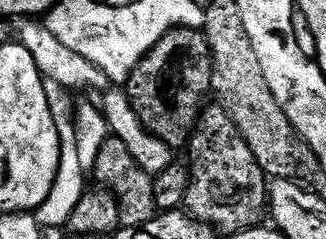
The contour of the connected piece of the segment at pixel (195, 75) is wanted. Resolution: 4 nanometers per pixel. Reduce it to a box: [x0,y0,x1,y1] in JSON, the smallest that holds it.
[123,26,215,148]

